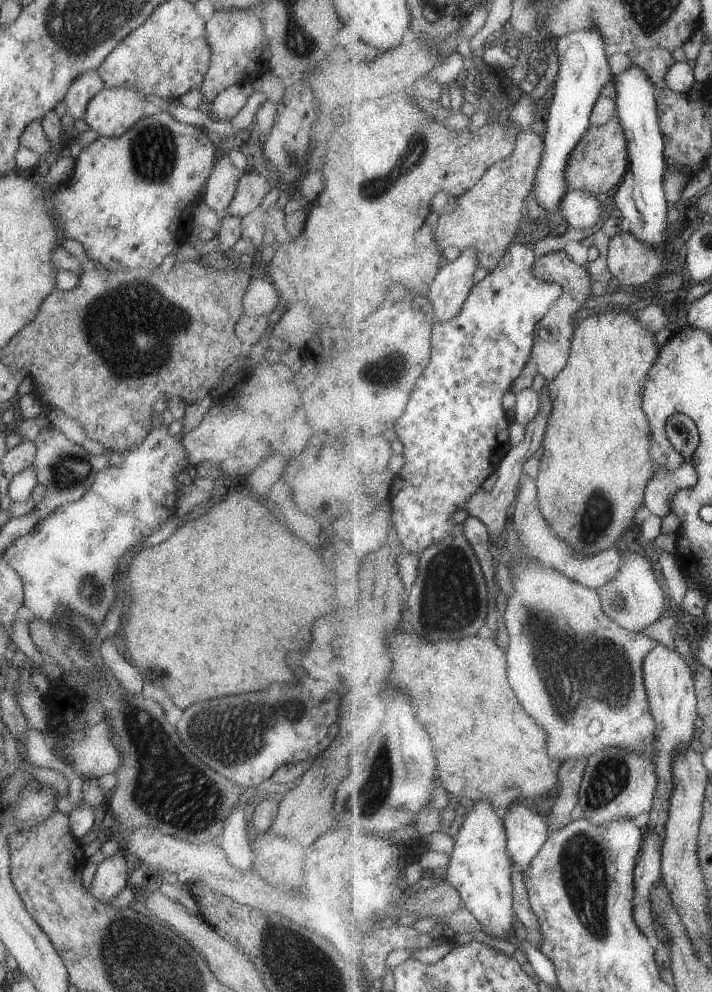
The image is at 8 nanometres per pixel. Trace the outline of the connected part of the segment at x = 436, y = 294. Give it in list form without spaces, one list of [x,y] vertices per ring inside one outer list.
[[[469,248],[461,252],[453,262],[441,268],[431,284],[428,298],[436,311],[439,325],[451,322],[459,316],[475,284],[475,272],[479,267],[479,252]]]

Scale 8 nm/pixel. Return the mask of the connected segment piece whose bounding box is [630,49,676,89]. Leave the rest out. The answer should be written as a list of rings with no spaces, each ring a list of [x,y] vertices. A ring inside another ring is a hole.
[[[648,49],[633,53],[630,61],[630,66],[643,68],[658,89],[665,88],[667,72],[676,64],[671,51],[666,49]]]

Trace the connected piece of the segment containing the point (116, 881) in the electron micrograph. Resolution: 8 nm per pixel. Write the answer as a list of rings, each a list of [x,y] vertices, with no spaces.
[[[115,854],[109,858],[104,858],[101,864],[97,864],[91,886],[86,891],[93,900],[109,905],[109,900],[127,887],[127,878],[125,860],[121,854]]]

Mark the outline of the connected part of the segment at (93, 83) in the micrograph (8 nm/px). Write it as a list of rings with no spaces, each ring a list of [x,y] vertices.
[[[87,70],[79,74],[67,90],[64,97],[67,114],[78,120],[85,114],[85,106],[98,91],[104,89],[103,80],[96,74],[95,70]]]

